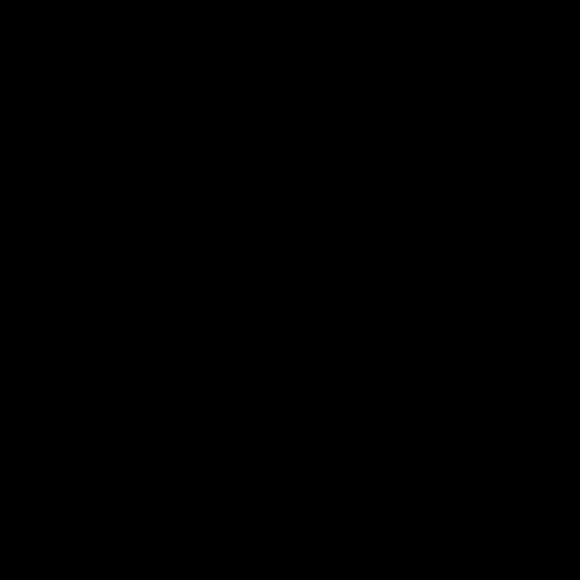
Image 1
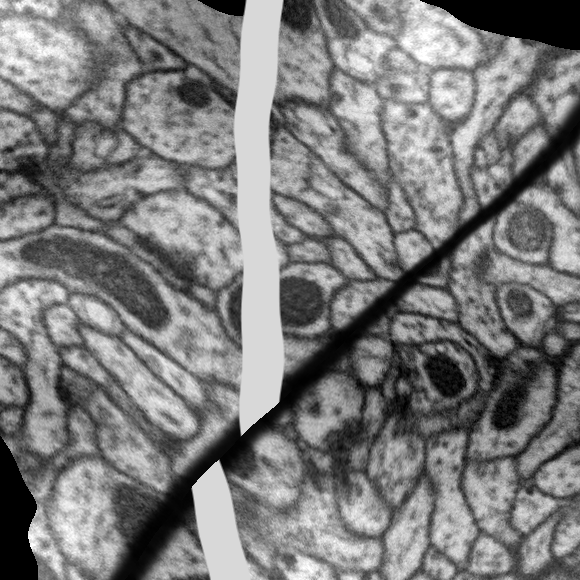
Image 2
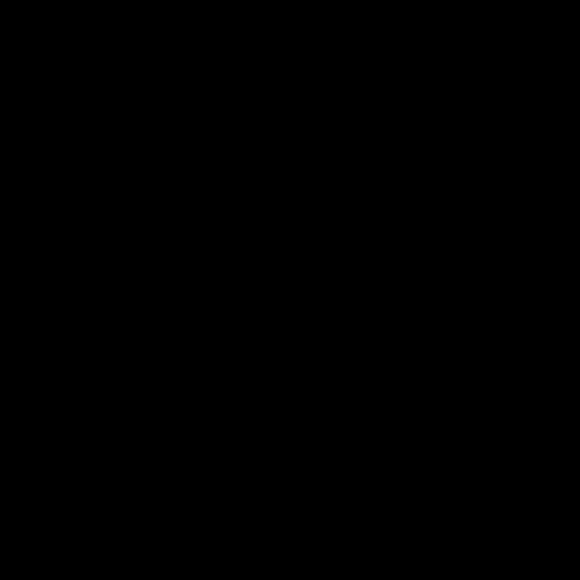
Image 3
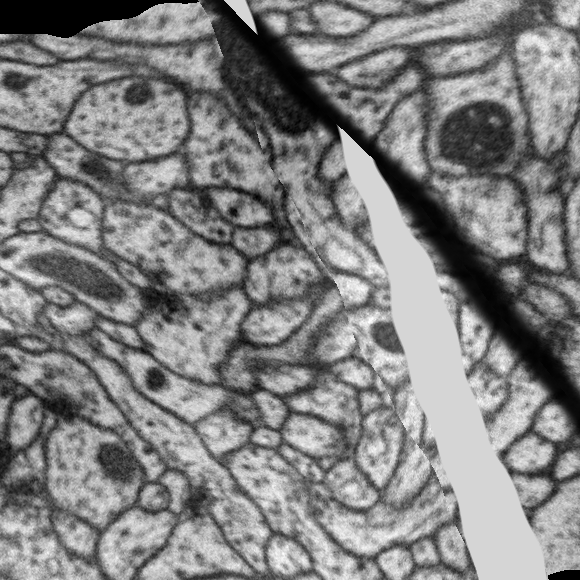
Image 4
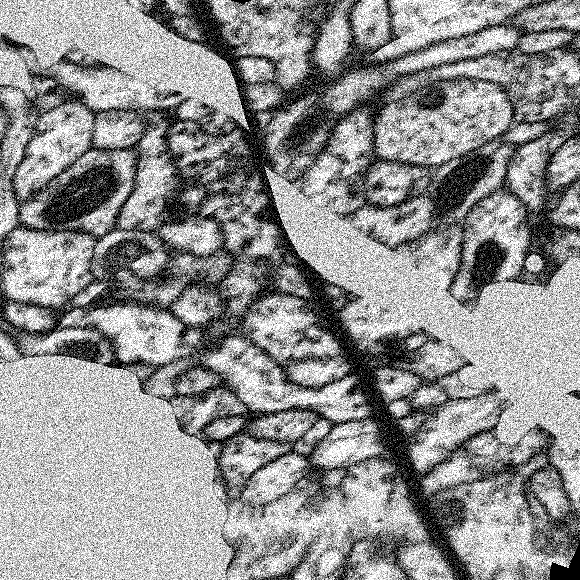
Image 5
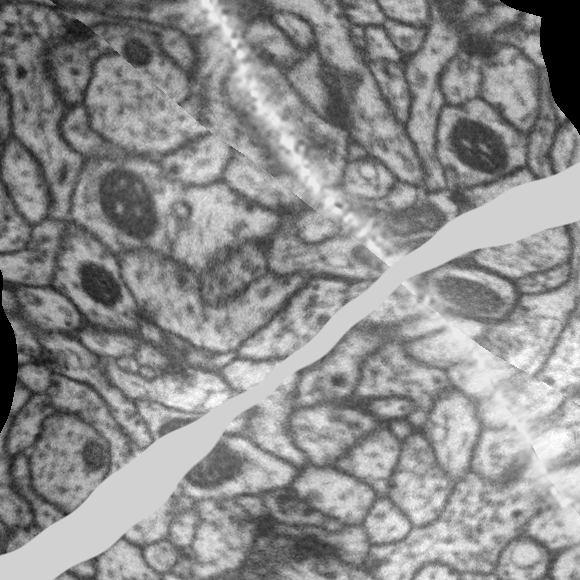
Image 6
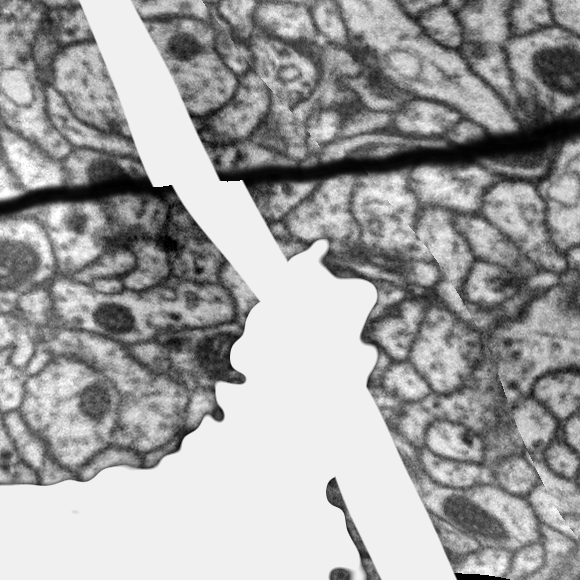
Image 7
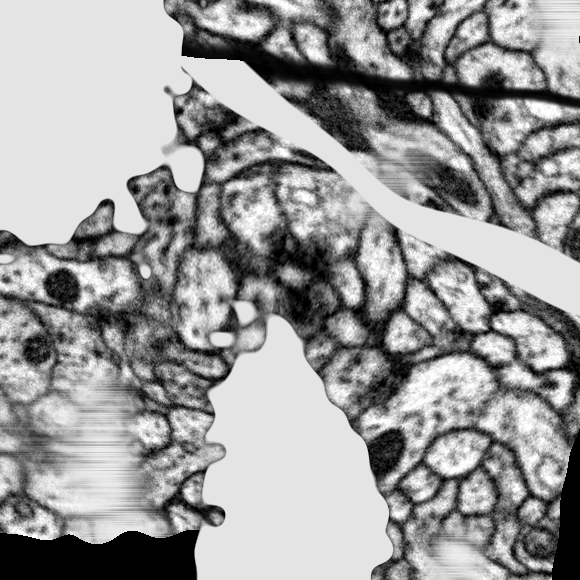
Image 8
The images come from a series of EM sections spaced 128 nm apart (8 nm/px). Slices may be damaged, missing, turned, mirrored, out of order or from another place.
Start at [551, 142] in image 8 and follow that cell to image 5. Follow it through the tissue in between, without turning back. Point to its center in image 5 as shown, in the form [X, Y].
[26, 317]

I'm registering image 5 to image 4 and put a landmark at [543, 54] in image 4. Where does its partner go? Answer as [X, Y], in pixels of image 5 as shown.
[69, 136]

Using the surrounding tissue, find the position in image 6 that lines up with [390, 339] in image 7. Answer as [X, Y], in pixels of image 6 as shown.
[380, 475]

